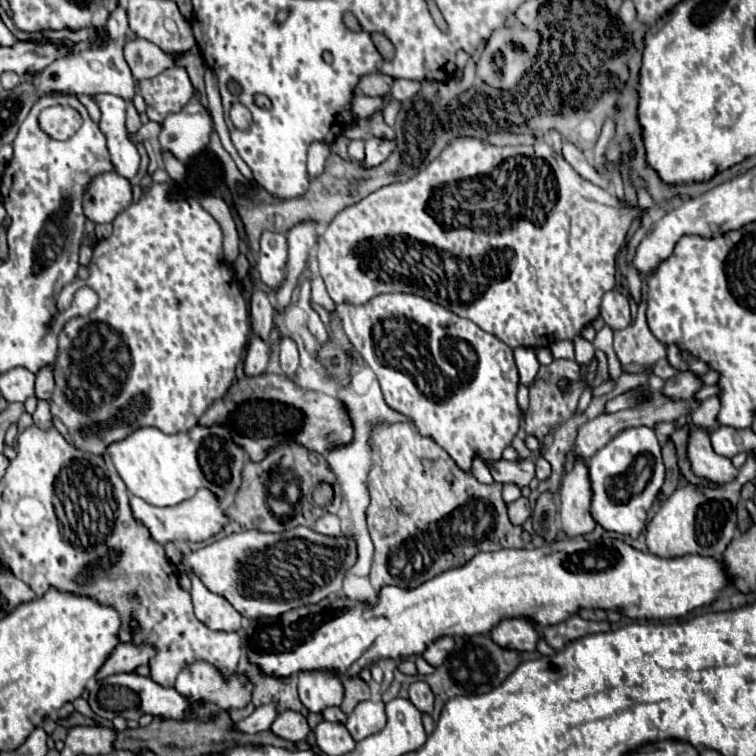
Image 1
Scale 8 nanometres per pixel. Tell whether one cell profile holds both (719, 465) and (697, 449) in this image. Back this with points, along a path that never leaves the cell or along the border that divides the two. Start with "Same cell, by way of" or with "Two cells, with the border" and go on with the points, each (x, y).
Same cell, by way of (708, 458)

